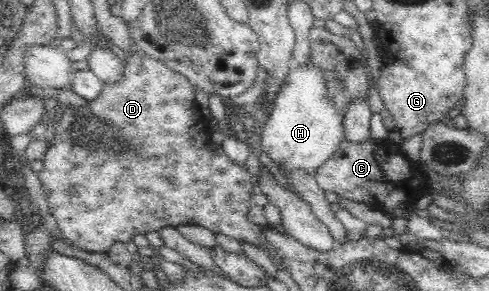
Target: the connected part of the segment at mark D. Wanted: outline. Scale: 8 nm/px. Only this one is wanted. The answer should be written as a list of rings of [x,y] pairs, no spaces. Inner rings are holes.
[[[140,49],[135,54],[129,54],[127,63],[124,66],[124,76],[119,82],[104,83],[101,94],[97,100],[92,100],[89,106],[79,108],[69,108],[65,112],[65,116],[61,118],[60,123],[55,129],[52,143],[48,146],[44,156],[43,170],[38,174],[42,188],[47,196],[49,213],[55,218],[57,228],[65,240],[71,241],[75,247],[79,247],[89,252],[109,252],[115,242],[129,243],[137,235],[143,235],[149,230],[159,230],[165,226],[175,227],[178,224],[195,224],[195,226],[203,226],[212,230],[213,233],[221,233],[229,238],[237,238],[237,240],[245,240],[251,242],[259,248],[261,246],[261,228],[252,221],[245,218],[247,210],[252,207],[253,200],[253,184],[251,184],[251,176],[247,174],[245,168],[237,165],[236,162],[229,161],[229,157],[225,155],[222,146],[217,146],[209,140],[207,136],[208,122],[201,122],[202,111],[200,105],[195,98],[195,88],[189,84],[185,75],[177,73],[169,66],[165,65],[159,59],[146,55]]]

